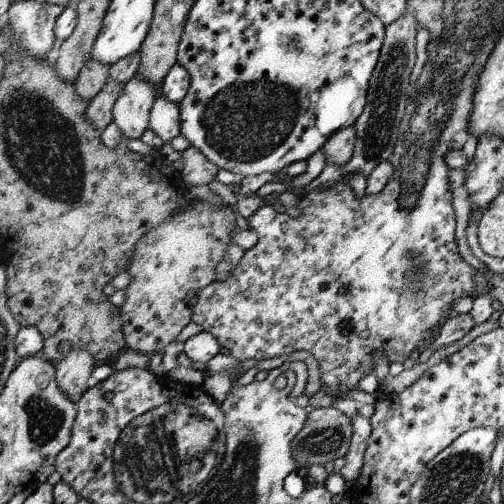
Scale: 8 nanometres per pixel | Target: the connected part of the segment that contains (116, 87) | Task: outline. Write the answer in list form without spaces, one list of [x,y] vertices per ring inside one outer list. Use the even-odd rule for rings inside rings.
[[[109,79],[103,89],[92,98],[84,120],[102,132],[114,120],[115,102],[122,92],[122,84]]]

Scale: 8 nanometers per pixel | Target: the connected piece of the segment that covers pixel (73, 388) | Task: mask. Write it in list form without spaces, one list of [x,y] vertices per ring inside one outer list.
[[[71,349],[62,360],[55,364],[59,387],[71,398],[78,402],[88,386],[88,378],[94,370],[95,358],[86,350]]]

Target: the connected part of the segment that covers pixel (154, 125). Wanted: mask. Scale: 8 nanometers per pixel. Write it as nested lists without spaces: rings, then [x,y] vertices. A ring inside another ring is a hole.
[[[164,96],[156,98],[156,104],[151,110],[149,128],[162,138],[164,143],[180,136],[179,105],[166,100]]]

